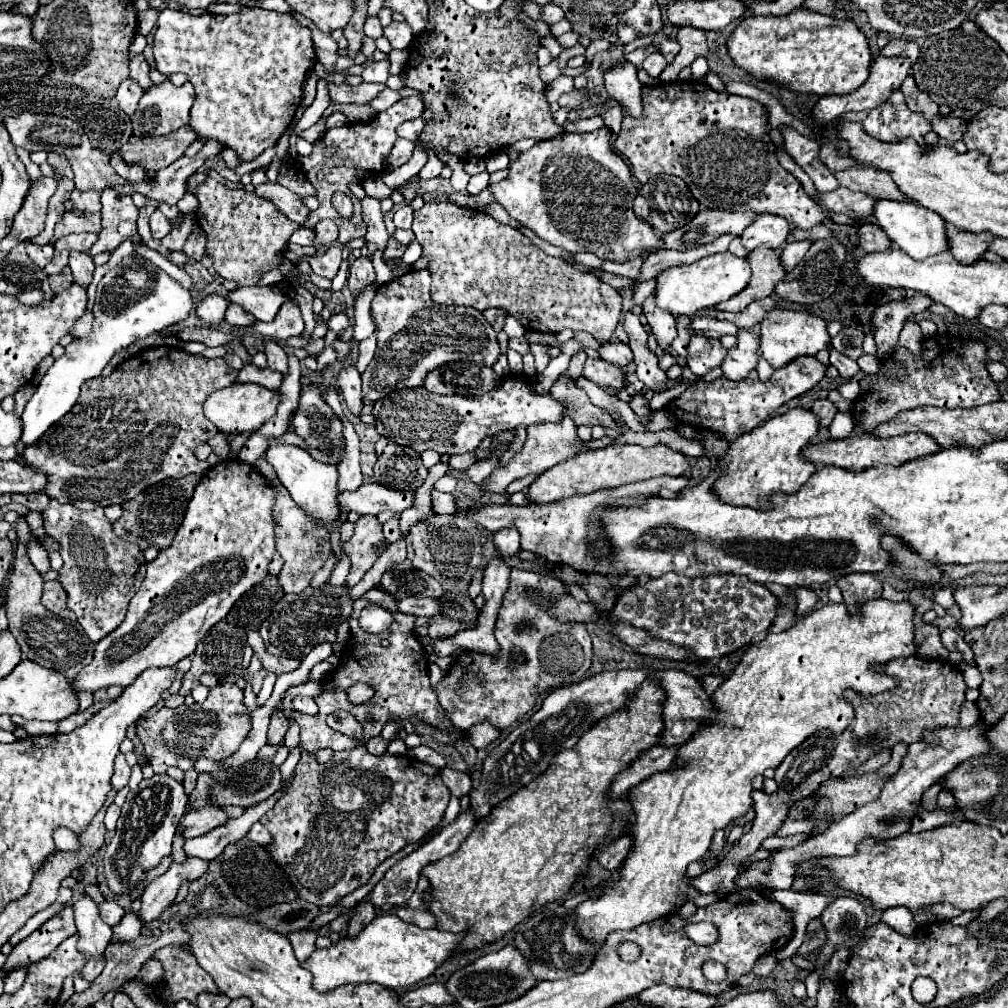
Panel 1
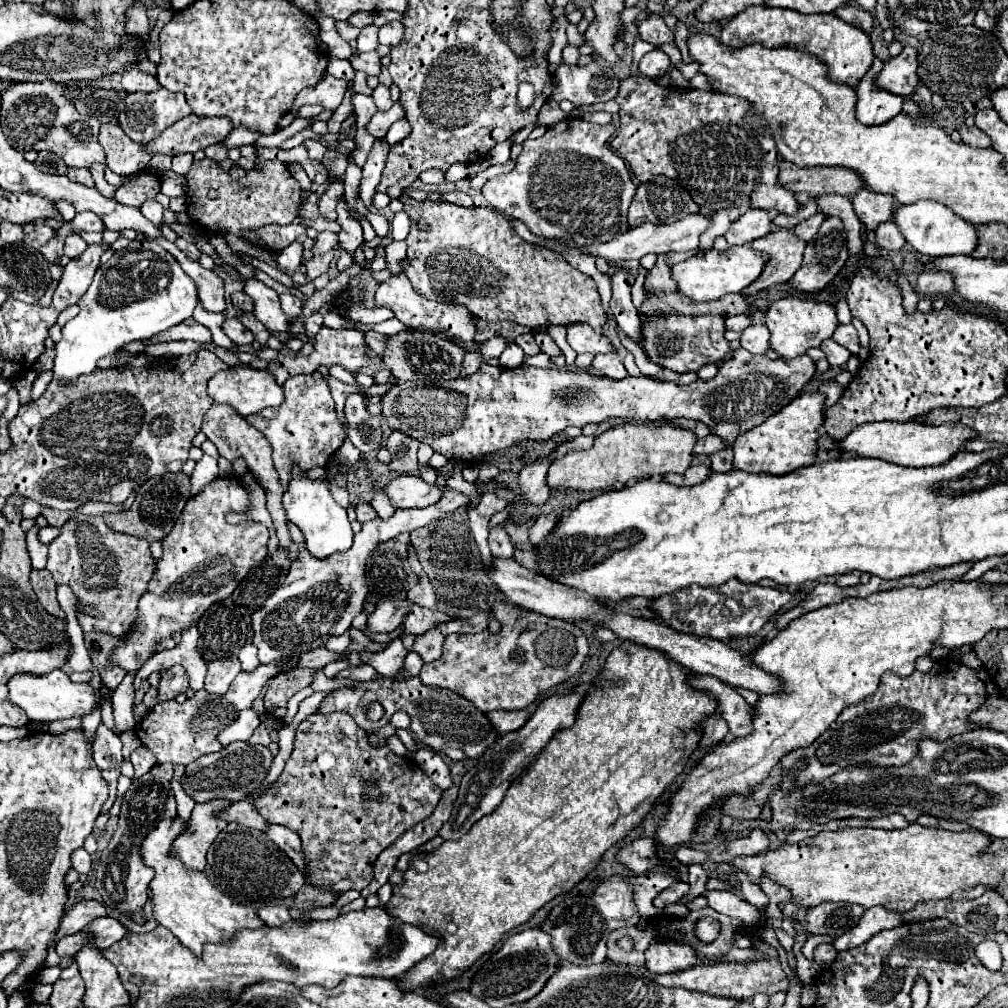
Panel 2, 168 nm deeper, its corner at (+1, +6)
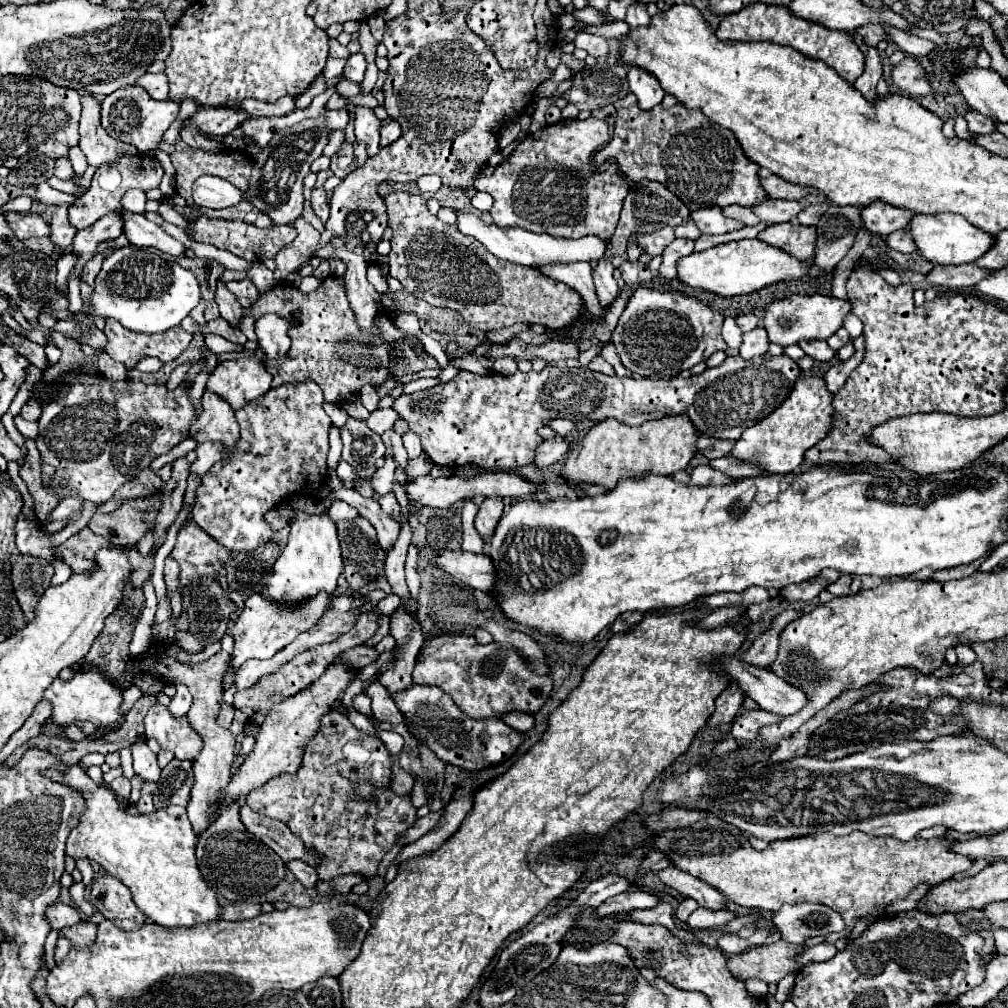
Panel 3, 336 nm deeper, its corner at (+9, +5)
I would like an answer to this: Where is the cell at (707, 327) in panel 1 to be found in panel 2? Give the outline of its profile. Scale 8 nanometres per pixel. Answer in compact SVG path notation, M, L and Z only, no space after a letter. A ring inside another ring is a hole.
M734 315L734 317L726 317L726 331L742 331L750 325L750 317L746 315Z

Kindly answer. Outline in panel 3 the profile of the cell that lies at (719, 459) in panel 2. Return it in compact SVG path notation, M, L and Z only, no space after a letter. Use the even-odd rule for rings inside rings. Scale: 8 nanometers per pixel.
M732 456L728 458L718 458L718 460L710 460L712 468L718 468L720 472L734 476L734 478L752 478L752 476L762 476L762 470L758 470L756 466L750 466L748 462L738 462Z

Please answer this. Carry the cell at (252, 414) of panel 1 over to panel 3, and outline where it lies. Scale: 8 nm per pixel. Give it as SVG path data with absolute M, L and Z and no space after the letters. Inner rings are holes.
M258 356L232 358L220 362L210 374L206 388L224 398L234 410L264 396L270 390L272 376Z

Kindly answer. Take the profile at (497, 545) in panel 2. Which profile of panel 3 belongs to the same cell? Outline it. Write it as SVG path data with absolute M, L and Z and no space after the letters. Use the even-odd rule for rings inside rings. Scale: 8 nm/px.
M484 498L484 502L480 504L476 514L476 530L484 540L490 540L502 512L504 512L502 498Z

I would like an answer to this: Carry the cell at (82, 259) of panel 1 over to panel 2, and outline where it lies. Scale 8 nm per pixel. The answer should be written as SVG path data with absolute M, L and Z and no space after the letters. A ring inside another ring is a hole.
M70 235L70 237L66 237L64 255L66 255L66 257L70 257L70 259L74 259L74 257L82 255L82 253L86 251L86 247L88 247L88 243L86 243L80 235Z

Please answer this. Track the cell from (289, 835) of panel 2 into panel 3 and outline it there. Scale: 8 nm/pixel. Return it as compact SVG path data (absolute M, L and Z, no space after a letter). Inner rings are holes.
M292 860L292 862L288 862L286 866L288 866L288 870L292 870L292 874L296 876L296 880L298 880L302 886L306 886L306 888L316 886L318 874L316 874L316 870L314 870L310 864L300 862L300 860Z

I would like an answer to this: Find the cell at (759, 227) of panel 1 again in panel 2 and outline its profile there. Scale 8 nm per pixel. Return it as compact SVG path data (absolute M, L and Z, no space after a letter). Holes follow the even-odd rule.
M748 209L724 235L730 245L746 245L772 231L772 217L764 209Z

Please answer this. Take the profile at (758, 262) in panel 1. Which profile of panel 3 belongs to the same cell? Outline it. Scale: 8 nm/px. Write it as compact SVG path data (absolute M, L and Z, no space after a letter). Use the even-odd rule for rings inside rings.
M794 222L784 224L772 224L766 230L758 234L760 240L764 240L770 246L782 248L790 256L796 256L798 260L808 260L814 256L814 240L816 240L816 228L814 226L802 226Z

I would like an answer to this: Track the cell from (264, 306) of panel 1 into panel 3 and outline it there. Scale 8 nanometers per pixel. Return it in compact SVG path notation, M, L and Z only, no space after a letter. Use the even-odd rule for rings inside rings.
M266 314L256 320L258 346L268 358L282 358L290 350L288 328L290 324L276 314Z

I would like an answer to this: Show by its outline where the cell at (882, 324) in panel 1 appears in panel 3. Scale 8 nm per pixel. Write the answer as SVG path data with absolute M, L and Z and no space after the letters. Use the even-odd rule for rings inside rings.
M958 264L958 266L936 266L926 278L932 286L946 288L968 288L976 286L982 278L988 278L992 272L974 264Z

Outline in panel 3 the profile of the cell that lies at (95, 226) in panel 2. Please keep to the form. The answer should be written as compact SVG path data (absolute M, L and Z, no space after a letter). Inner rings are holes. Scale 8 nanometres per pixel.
M122 154L122 158L118 158L118 162L110 162L106 166L100 166L92 178L92 186L88 192L84 192L78 198L78 206L70 206L70 222L72 226L76 226L78 230L88 228L92 222L96 222L98 218L121 209L120 198L124 196L126 190L130 188L140 188L144 192L158 188L160 180L162 180L162 164L154 158L154 156L144 156L144 154Z

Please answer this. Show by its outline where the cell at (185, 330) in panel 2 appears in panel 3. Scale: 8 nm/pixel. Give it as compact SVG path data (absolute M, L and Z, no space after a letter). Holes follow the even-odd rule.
M106 320L104 334L108 338L104 352L110 358L122 362L126 370L136 368L136 364L144 356L154 356L162 362L170 362L178 358L192 340L192 334L184 332L180 326L176 326L174 330L166 330L166 334L138 334L126 330L120 322L114 320Z

